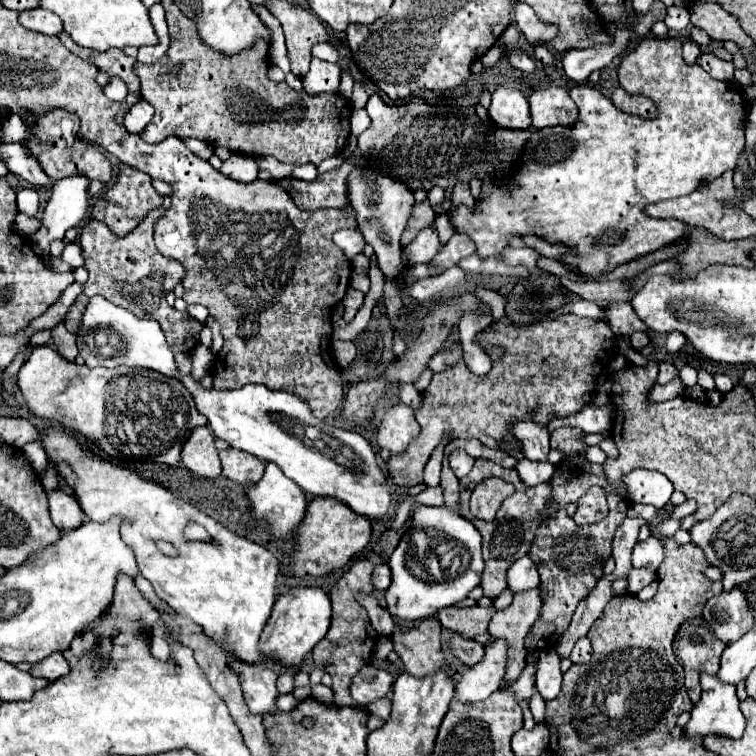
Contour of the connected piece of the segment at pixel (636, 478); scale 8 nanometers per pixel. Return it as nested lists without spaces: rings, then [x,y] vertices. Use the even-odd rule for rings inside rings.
[[[633,470],[623,478],[631,492],[631,500],[637,504],[665,506],[673,494],[673,484],[667,476],[653,470]]]

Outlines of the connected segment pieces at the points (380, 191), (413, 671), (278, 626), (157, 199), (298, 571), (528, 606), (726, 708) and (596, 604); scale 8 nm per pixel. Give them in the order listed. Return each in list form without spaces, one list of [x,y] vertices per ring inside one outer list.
[[[361,160],[349,176],[349,200],[351,200],[353,210],[361,210],[357,220],[363,222],[365,242],[371,244],[375,254],[379,256],[381,272],[387,278],[397,278],[403,270],[403,260],[401,260],[403,248],[399,244],[399,238],[405,230],[405,224],[411,216],[411,208],[413,208],[413,202],[415,202],[411,190],[407,186],[403,186],[401,182],[395,182],[387,176],[369,174],[367,164]]]
[[[425,618],[411,628],[397,624],[395,632],[391,634],[393,650],[399,654],[405,670],[411,676],[431,674],[447,662],[439,636],[441,624],[435,618]]]
[[[319,586],[291,588],[289,592],[277,598],[271,618],[263,628],[259,648],[265,654],[275,654],[287,666],[297,666],[303,660],[303,656],[309,654],[315,648],[315,644],[319,644],[325,638],[329,622],[331,622],[331,600],[323,588]]]
[[[121,166],[117,184],[113,184],[91,208],[91,218],[93,220],[101,220],[105,222],[117,236],[125,236],[129,234],[141,220],[143,216],[153,210],[155,206],[161,206],[163,198],[153,190],[151,186],[151,178],[143,172],[135,172],[131,166]]]
[[[313,498],[307,506],[307,514],[305,520],[301,522],[299,530],[297,530],[297,544],[295,544],[295,554],[293,554],[293,574],[295,576],[323,576],[327,572],[339,570],[343,568],[357,552],[361,552],[371,540],[371,522],[359,514],[355,514],[353,510],[349,510],[343,502],[333,500],[333,498]]]
[[[539,588],[523,590],[513,596],[511,606],[507,606],[505,610],[499,610],[495,614],[495,618],[489,622],[489,634],[493,638],[505,640],[507,648],[509,648],[507,650],[507,656],[509,656],[507,672],[505,672],[505,680],[501,682],[503,688],[507,684],[515,682],[525,668],[527,650],[523,646],[523,640],[525,640],[527,632],[531,630],[531,626],[535,624],[535,620],[539,618],[541,604],[543,604],[543,600],[539,594]]]
[[[701,674],[701,700],[691,710],[691,720],[685,726],[685,736],[719,734],[729,738],[741,738],[745,730],[745,718],[739,710],[739,698],[735,686],[719,682],[717,676]]]
[[[601,578],[595,586],[595,590],[583,600],[579,602],[575,614],[573,614],[573,620],[571,620],[571,626],[567,628],[567,632],[559,638],[559,644],[557,644],[557,654],[559,658],[569,658],[575,642],[579,638],[583,638],[591,624],[601,616],[605,604],[613,598],[613,590],[611,590],[611,582],[615,578]]]

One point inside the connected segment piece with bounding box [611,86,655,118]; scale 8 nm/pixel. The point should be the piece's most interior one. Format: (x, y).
(641, 105)

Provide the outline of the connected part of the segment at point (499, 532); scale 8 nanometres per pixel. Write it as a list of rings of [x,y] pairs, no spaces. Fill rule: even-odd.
[[[475,460],[475,466],[471,470],[471,474],[467,474],[465,478],[461,478],[461,516],[467,518],[469,522],[473,522],[473,526],[481,532],[483,536],[483,560],[485,560],[485,570],[483,570],[483,578],[481,578],[481,586],[483,586],[483,592],[485,596],[499,596],[505,588],[507,588],[507,570],[509,566],[525,556],[533,544],[533,538],[535,538],[535,532],[537,528],[551,516],[555,514],[555,502],[553,500],[553,488],[549,482],[543,482],[543,484],[537,484],[537,486],[527,486],[517,470],[507,470],[507,468],[501,468],[497,466],[495,462],[491,460]],[[489,476],[497,476],[497,478],[505,478],[507,482],[511,482],[517,492],[509,498],[509,502],[505,502],[499,512],[497,512],[497,518],[493,522],[485,522],[485,520],[475,520],[471,518],[471,512],[469,512],[469,496],[475,488],[475,484],[479,484],[483,478],[489,478]]]

